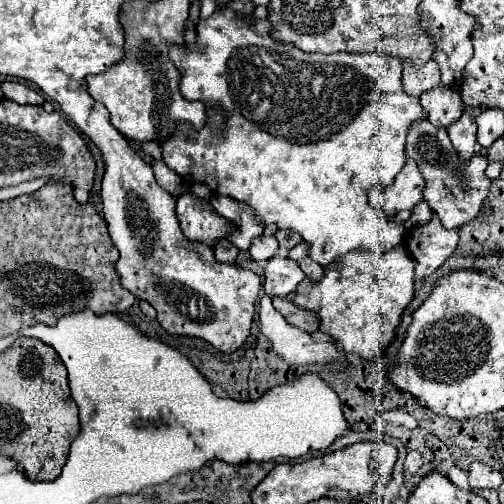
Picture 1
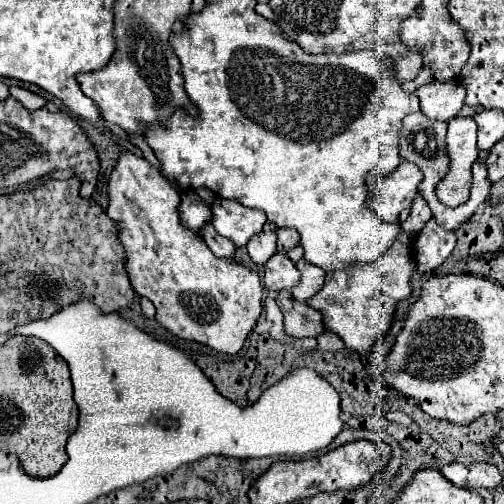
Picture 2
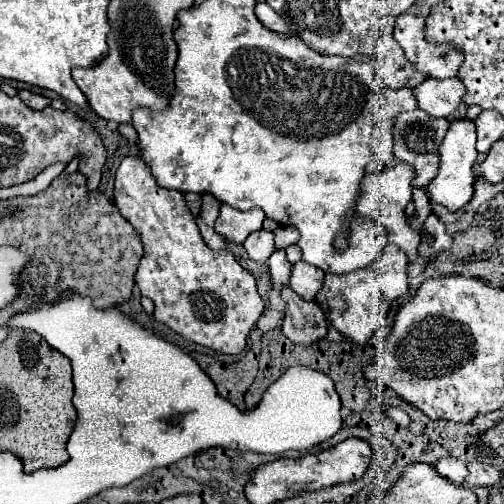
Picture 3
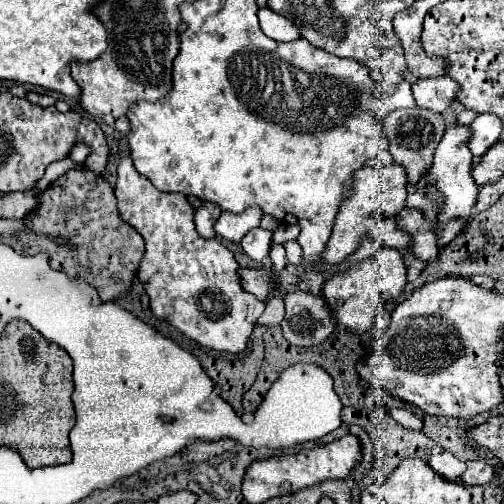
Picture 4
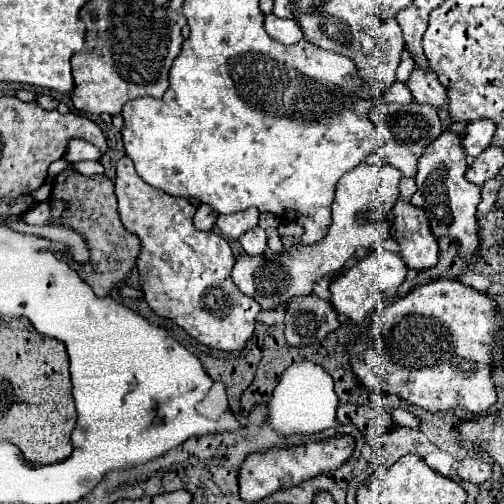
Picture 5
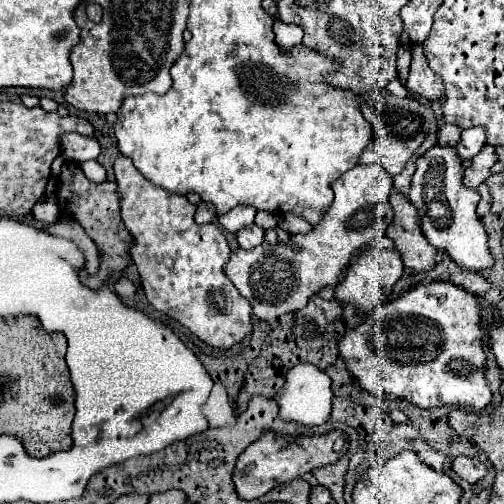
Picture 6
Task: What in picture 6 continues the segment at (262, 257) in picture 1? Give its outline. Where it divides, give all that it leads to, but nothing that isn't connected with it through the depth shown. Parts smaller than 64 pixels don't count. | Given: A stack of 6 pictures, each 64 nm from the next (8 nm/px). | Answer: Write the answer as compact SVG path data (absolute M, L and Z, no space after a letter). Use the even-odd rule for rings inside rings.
M252 224L252 226L248 226L248 228L242 228L242 232L238 232L236 238L238 238L240 248L252 250L254 246L258 246L258 244L264 242L264 230L262 230L260 226Z

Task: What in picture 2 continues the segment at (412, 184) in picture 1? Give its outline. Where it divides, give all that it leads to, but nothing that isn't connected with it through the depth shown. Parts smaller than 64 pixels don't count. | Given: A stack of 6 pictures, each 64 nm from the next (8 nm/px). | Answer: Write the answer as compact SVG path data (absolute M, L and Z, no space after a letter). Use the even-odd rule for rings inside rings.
M402 160L396 172L388 176L376 176L375 195L367 198L370 206L382 222L400 224L400 212L412 206L418 194L418 184L422 182L420 168L416 164Z

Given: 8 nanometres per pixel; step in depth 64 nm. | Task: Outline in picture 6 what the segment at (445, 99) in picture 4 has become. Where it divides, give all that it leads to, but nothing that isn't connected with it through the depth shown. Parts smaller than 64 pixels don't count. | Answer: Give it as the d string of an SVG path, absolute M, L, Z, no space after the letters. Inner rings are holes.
M412 44L412 66L406 78L406 86L430 102L440 100L444 94L442 80L430 70L428 60L422 52L422 44Z

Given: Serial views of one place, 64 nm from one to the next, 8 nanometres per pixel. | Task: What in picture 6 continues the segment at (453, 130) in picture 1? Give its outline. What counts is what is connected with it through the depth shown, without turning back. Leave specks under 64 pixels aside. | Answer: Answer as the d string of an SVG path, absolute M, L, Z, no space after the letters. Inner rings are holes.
M432 146L416 160L416 172L412 176L408 200L420 214L420 228L426 240L436 250L446 252L458 266L480 272L492 268L494 258L488 250L488 234L476 216L476 204L480 196L462 184L462 174L464 168L456 148Z

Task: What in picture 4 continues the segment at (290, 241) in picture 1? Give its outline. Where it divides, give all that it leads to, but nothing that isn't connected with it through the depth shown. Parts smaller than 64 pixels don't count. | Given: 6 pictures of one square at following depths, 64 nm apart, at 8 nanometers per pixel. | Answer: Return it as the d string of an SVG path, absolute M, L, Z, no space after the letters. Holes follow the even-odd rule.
M280 224L274 230L274 242L284 244L288 240L296 240L298 234L300 234L300 226L296 226L296 224Z

